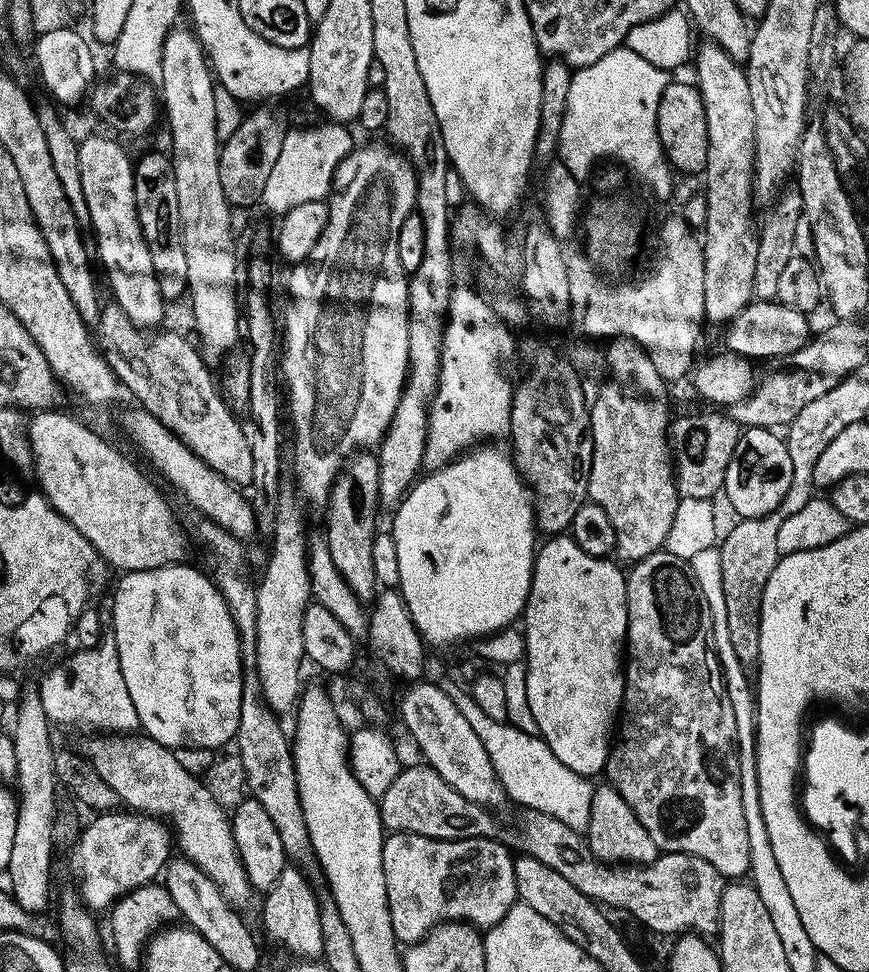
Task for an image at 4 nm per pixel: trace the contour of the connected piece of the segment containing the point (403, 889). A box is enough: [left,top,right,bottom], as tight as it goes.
[382,832,518,946]

